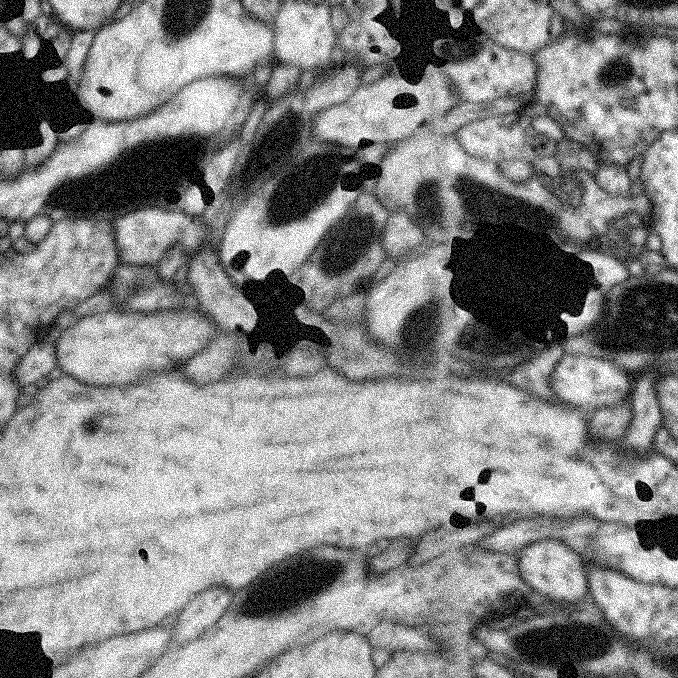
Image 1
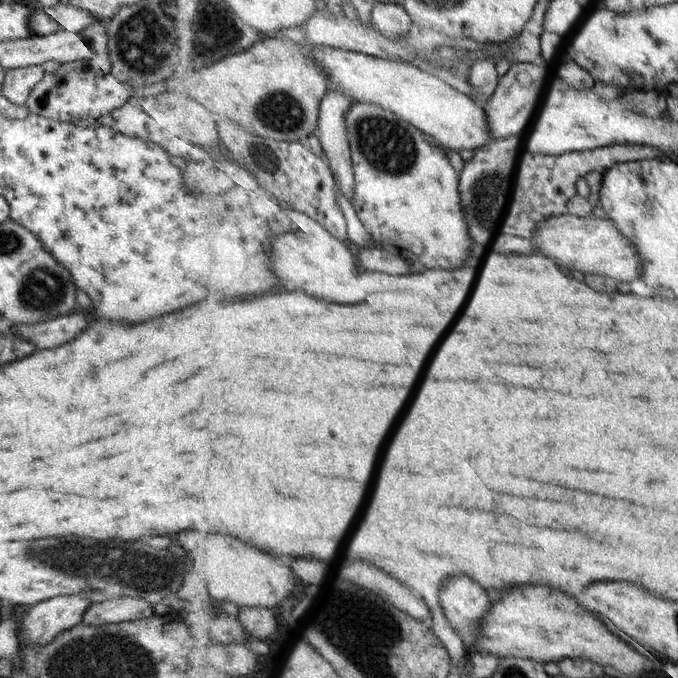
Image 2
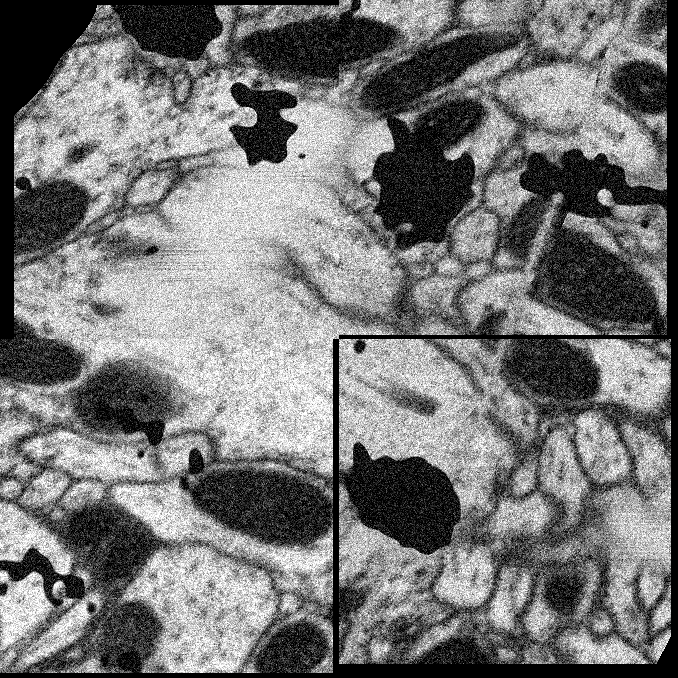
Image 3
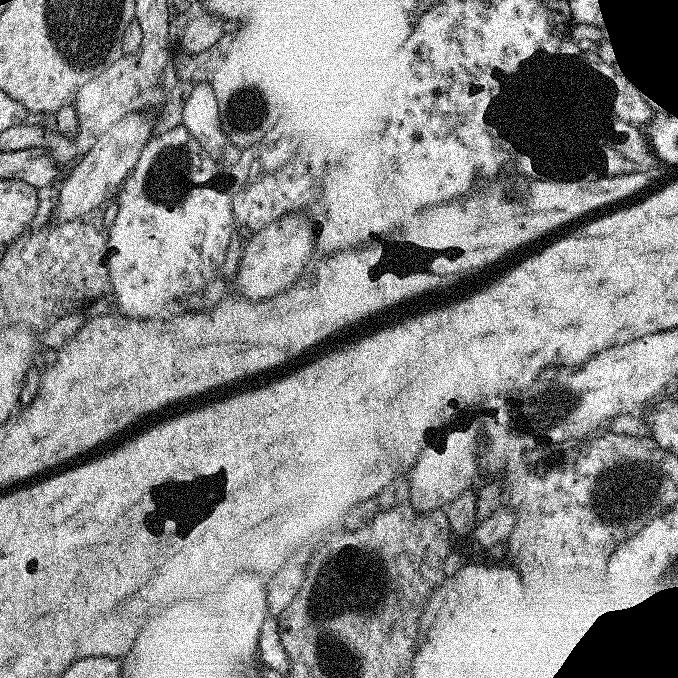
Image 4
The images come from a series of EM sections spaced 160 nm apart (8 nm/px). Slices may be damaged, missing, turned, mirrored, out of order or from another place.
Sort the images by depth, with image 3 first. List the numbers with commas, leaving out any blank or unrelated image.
3, 1, 2, 4

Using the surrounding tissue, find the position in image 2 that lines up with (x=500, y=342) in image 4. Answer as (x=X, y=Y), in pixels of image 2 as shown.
(x=173, y=498)

